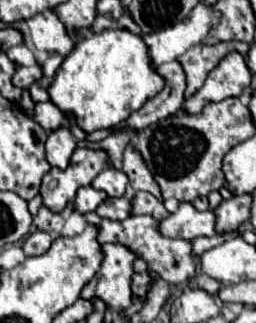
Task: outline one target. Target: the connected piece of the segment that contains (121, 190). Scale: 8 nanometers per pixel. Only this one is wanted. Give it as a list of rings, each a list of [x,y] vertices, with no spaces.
[[[107,167],[103,169],[95,179],[93,179],[93,187],[105,191],[109,197],[121,197],[125,195],[125,187],[127,187],[129,179],[123,171],[115,169],[115,167]]]

